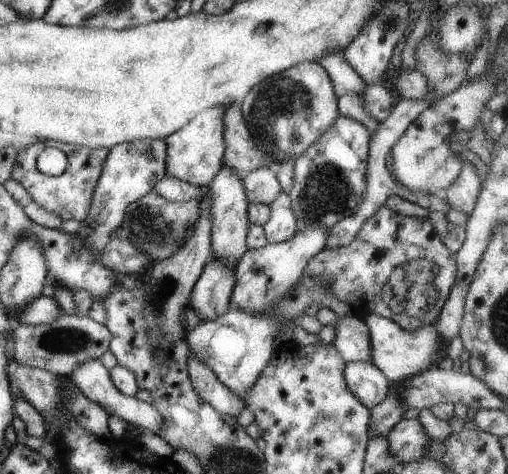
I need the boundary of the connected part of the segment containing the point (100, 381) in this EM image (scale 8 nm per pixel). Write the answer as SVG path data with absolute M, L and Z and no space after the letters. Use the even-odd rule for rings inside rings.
M88 359L76 365L68 378L83 392L83 395L85 395L90 402L96 403L99 407L102 407L108 416L118 417L137 429L143 427L143 429L148 429L154 434L156 431L160 431L162 417L158 410L148 401L142 402L135 396L123 395L112 384L108 369L105 369L99 360Z

